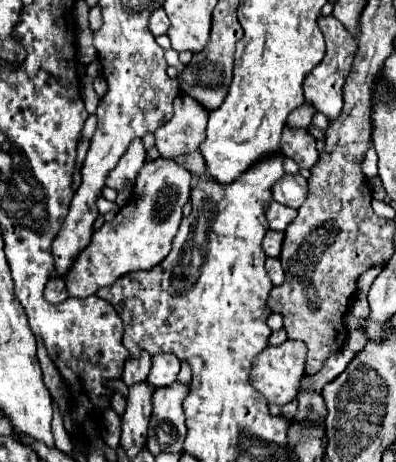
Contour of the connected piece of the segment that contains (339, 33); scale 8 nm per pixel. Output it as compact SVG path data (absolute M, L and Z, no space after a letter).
M320 16L318 18L318 26L326 38L326 56L324 60L306 76L304 80L304 98L308 102L312 102L316 106L318 112L326 114L330 120L338 118L340 112L342 112L342 106L344 106L344 100L342 100L342 86L346 82L346 76L350 74L350 68L352 68L352 60L358 52L358 42L356 38L334 18L334 16Z

